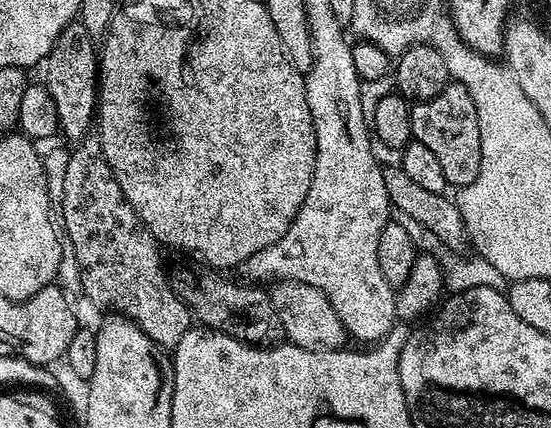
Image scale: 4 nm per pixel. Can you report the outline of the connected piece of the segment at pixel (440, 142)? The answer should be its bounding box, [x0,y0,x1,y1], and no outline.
[410,82,480,190]

